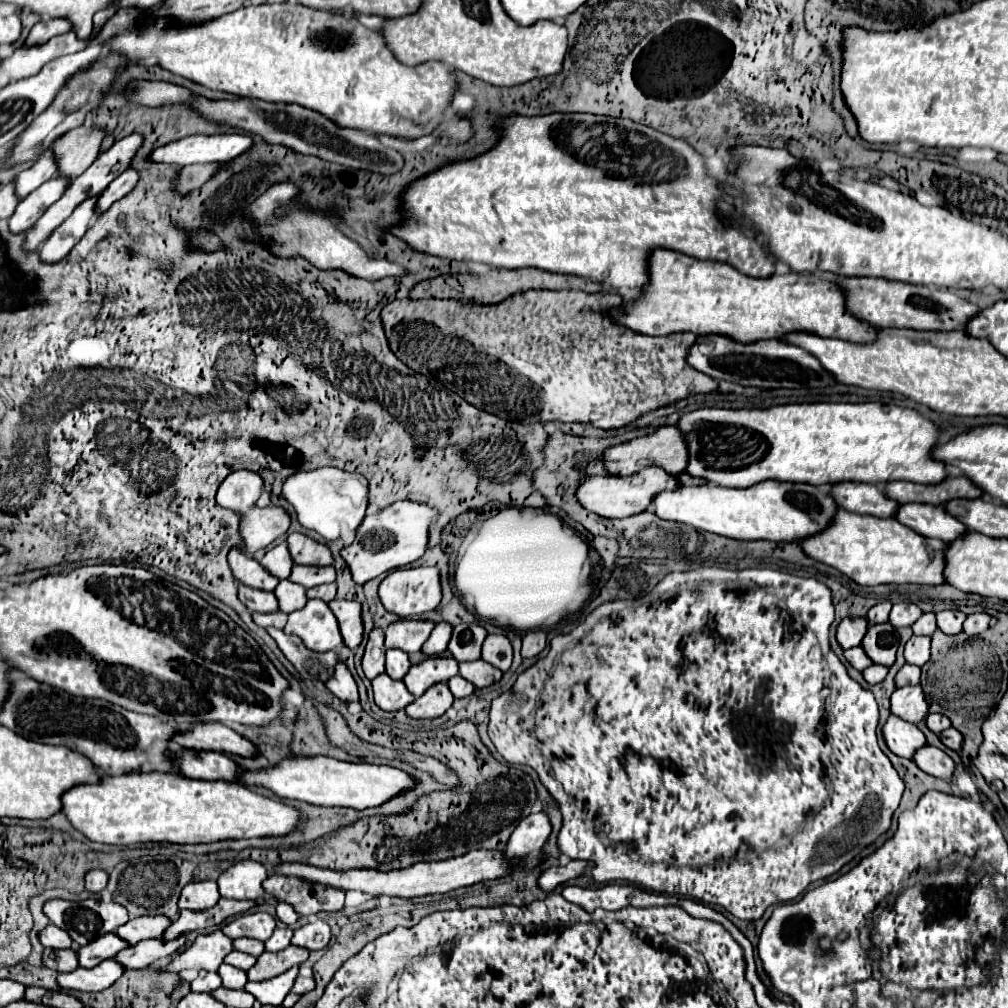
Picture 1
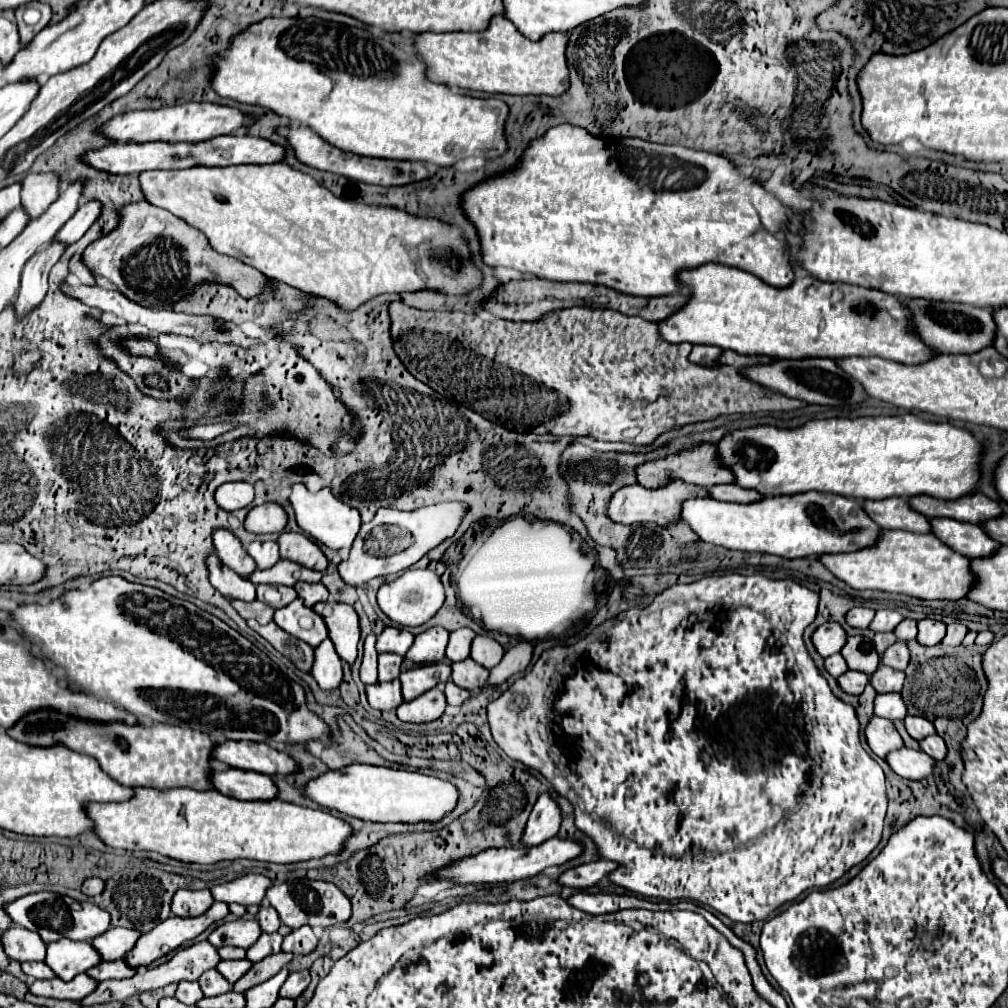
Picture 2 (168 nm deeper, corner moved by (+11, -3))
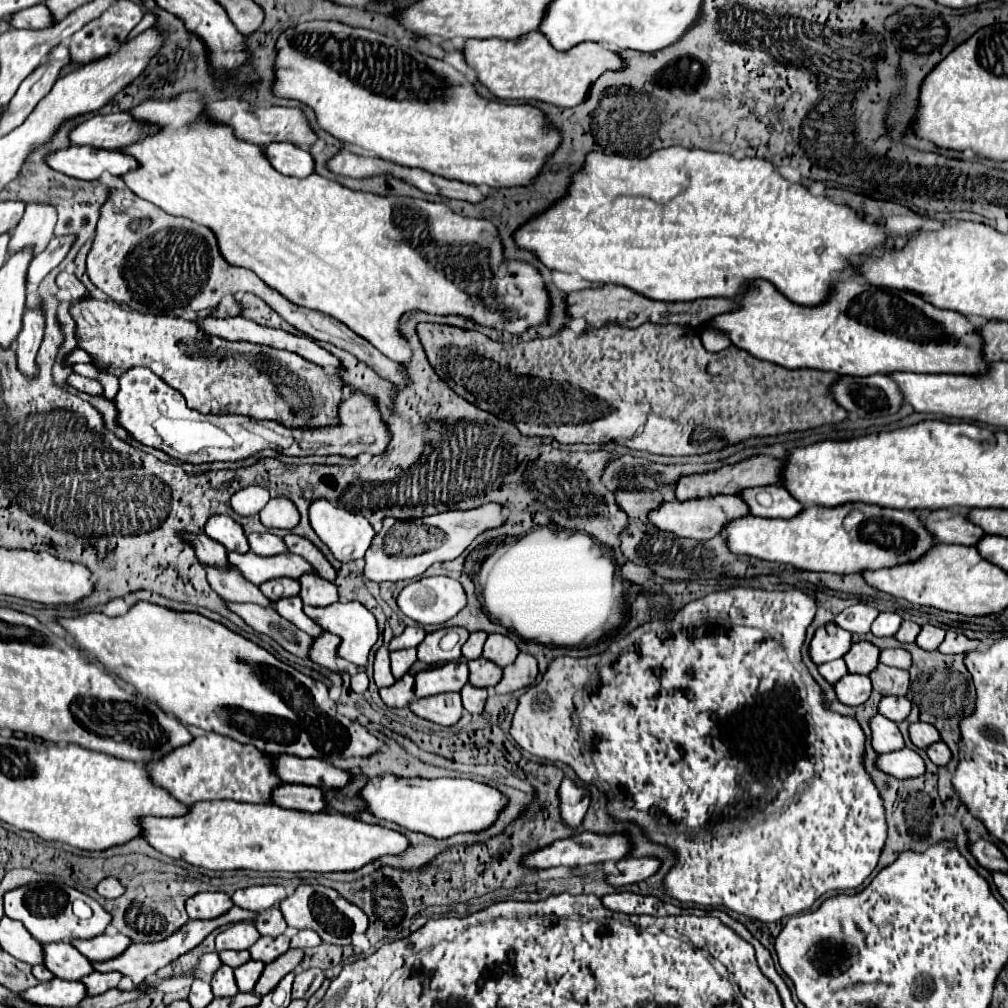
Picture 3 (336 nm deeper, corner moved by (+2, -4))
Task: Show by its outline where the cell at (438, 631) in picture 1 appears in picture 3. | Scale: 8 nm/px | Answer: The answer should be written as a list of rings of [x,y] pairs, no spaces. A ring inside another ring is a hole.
[[[463,627],[437,629],[437,631],[433,631],[433,633],[427,633],[427,637],[421,641],[421,645],[417,647],[417,657],[419,657],[419,661],[429,663],[429,665],[459,661],[459,659],[461,659],[461,647],[463,647],[463,643],[467,641],[467,637],[469,637],[469,631],[463,629]],[[447,631],[457,631],[457,633],[459,633],[459,643],[457,643],[451,651],[443,651],[443,649],[439,647],[439,641],[441,641],[441,637],[443,637]]]

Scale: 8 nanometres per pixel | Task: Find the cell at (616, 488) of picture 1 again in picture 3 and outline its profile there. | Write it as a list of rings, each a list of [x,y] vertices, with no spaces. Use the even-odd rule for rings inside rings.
[[[711,495],[701,499],[687,499],[687,501],[667,501],[659,503],[655,509],[649,511],[649,521],[661,529],[671,531],[677,537],[691,537],[691,539],[711,539],[721,531],[721,523],[727,523],[729,519],[737,515],[747,515],[747,505],[737,495]]]

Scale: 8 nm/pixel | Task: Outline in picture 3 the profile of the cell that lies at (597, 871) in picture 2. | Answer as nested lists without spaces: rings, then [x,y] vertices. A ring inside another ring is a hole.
[[[625,857],[625,859],[617,861],[617,873],[607,875],[607,883],[613,887],[639,883],[639,881],[651,877],[657,869],[659,869],[659,861],[653,857],[641,857],[641,859]]]

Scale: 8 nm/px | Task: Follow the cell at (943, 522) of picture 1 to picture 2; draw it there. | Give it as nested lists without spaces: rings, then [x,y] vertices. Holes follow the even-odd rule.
[[[932,518],[930,524],[932,524],[932,532],[942,542],[946,542],[952,550],[964,554],[970,560],[990,558],[1000,548],[1000,544],[988,538],[988,534],[984,534],[984,530],[980,530],[980,526],[976,524],[966,524],[948,518]]]

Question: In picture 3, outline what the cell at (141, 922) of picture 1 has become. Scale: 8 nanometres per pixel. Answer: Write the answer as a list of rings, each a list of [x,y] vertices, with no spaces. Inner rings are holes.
[[[117,933],[117,935],[97,935],[93,939],[77,939],[77,941],[71,941],[73,947],[83,953],[89,961],[109,961],[109,959],[115,959],[119,957],[129,945],[131,945],[131,939]]]

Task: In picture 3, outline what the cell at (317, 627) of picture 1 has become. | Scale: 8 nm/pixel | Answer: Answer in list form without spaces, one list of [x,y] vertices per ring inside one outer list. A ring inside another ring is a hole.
[[[301,597],[281,599],[281,601],[275,603],[275,609],[277,609],[279,615],[283,615],[287,621],[291,621],[293,625],[297,625],[301,631],[305,631],[313,639],[317,639],[319,635],[323,635],[323,629],[317,627],[317,623],[313,623],[313,619],[309,619],[303,613],[303,601],[301,601]]]

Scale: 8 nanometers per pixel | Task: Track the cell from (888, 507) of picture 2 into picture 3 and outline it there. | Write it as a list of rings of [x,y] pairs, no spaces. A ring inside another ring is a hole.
[[[949,507],[937,511],[917,511],[925,529],[941,543],[957,543],[957,545],[975,545],[981,539],[981,527],[973,525],[967,519],[967,511],[963,507]]]

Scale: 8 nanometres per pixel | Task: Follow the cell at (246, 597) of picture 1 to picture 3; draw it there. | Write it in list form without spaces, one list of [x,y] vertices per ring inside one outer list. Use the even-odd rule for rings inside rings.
[[[183,533],[183,537],[195,547],[195,553],[197,553],[199,561],[205,563],[207,567],[215,567],[215,569],[223,569],[223,571],[235,569],[235,567],[229,563],[229,559],[227,559],[227,549],[225,549],[221,543],[209,539],[207,535],[197,535],[197,537],[195,537],[195,535],[185,535],[185,533]]]

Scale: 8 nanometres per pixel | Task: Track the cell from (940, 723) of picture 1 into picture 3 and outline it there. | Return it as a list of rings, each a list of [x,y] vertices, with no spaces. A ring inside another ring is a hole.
[[[911,723],[909,737],[911,737],[913,745],[923,747],[923,749],[927,749],[931,743],[937,743],[941,739],[939,731],[935,727],[931,727],[929,723]]]

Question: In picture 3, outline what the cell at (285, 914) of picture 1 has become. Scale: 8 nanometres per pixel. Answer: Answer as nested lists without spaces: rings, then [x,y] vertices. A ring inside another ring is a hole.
[[[271,907],[267,911],[261,911],[255,919],[255,927],[261,935],[269,935],[269,937],[277,937],[281,933],[285,933],[287,923],[279,911],[279,907]]]

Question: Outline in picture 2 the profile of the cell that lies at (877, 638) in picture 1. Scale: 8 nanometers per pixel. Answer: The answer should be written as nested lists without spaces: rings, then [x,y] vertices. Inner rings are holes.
[[[864,636],[848,638],[846,646],[842,648],[842,656],[848,664],[848,670],[858,670],[858,672],[864,672],[868,676],[880,664],[880,656],[874,650],[874,644]]]

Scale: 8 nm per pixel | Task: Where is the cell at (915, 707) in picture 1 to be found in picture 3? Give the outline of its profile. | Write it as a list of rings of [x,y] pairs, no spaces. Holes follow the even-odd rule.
[[[883,697],[879,703],[879,713],[887,719],[899,723],[903,721],[911,711],[911,703],[907,697]]]

